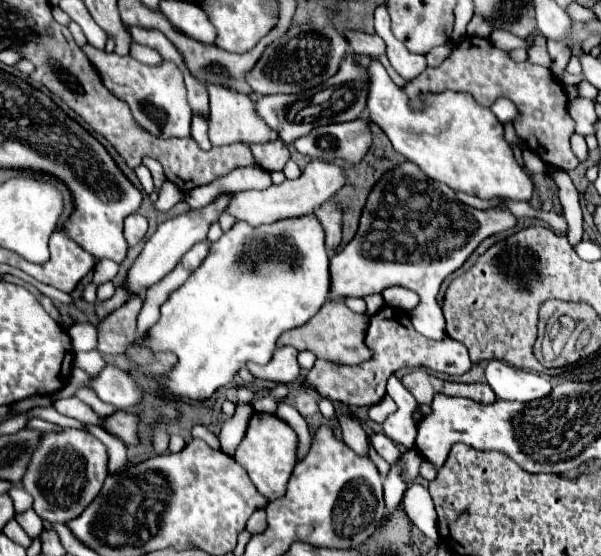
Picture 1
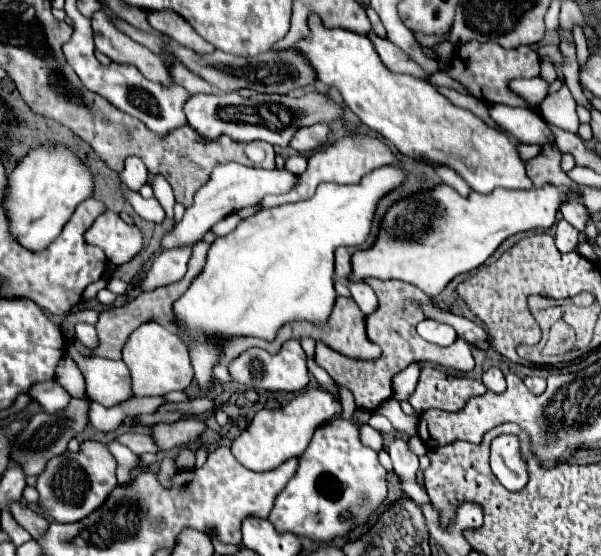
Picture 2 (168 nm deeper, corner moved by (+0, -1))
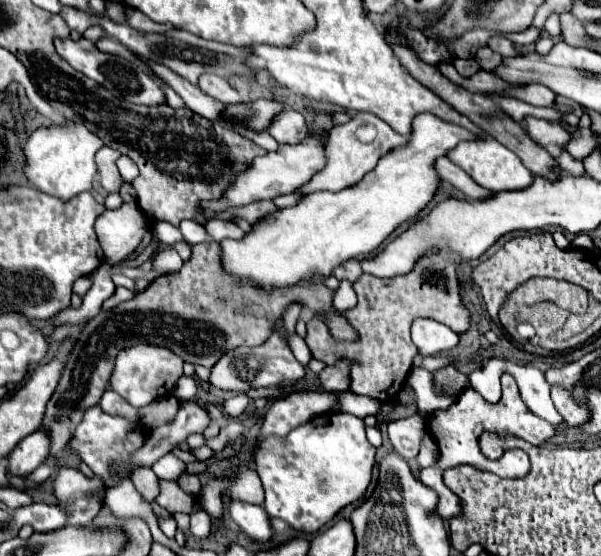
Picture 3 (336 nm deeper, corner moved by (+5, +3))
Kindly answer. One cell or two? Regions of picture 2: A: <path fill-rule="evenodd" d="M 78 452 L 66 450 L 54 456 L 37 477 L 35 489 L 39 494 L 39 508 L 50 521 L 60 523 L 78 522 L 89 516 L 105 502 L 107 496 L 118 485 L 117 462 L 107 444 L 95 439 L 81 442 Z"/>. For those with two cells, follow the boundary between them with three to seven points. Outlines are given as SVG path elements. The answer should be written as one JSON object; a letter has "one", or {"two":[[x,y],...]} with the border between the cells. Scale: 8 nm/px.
{"A":"one"}

